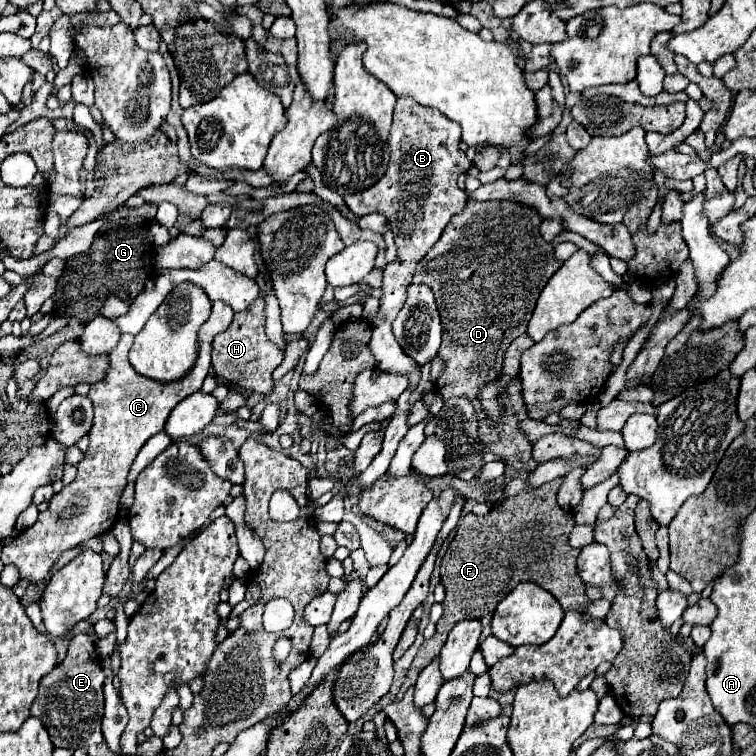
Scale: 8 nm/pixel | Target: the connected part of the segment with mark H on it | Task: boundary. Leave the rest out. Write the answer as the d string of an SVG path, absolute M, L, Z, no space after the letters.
M258 298L246 312L234 314L232 324L220 332L212 346L212 366L216 376L234 382L250 392L260 392L260 394L270 394L272 392L272 372L280 366L280 362L284 360L284 354L278 352L278 348L274 348L274 344L270 344L266 332L264 332L264 324L266 324L266 314L264 314L264 298Z

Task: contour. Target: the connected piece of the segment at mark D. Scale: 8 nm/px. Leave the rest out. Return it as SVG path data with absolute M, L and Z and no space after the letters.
M468 200L466 208L452 216L450 224L444 228L440 240L430 248L430 252L418 262L418 268L414 272L412 282L414 284L426 284L432 288L438 304L438 312L442 318L442 346L440 346L440 358L444 360L444 370L440 378L436 380L436 392L440 394L442 400L448 400L450 396L466 396L478 418L480 418L480 442L488 452L498 454L508 466L514 470L522 472L534 472L538 462L532 458L530 452L530 442L522 430L518 430L518 422L528 418L528 410L522 404L522 388L520 380L512 380L512 384L506 388L506 394L502 394L504 402L512 400L512 406L506 408L506 420L502 422L500 430L492 430L486 424L486 414L482 412L478 404L478 388L490 380L494 380L502 368L502 356L506 348L512 344L514 338L522 336L526 332L528 320L532 316L534 304L550 276L560 268L562 262L554 258L554 248L542 240L538 226L542 218L526 206L520 204L510 204L510 202L498 202L498 200L488 200L488 202L478 202L478 200Z

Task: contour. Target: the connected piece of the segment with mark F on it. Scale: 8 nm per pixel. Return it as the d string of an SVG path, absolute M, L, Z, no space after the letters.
M562 478L546 482L514 498L506 498L502 504L492 506L482 518L472 512L460 518L456 534L440 564L440 580L446 588L446 598L442 602L444 614L436 624L436 634L420 646L400 692L414 686L420 670L438 656L456 622L478 620L492 614L504 596L520 582L534 582L546 588L564 610L586 610L590 600L576 574L576 558L580 550L568 544L568 534L576 522L574 514L560 508L556 502L560 484Z

